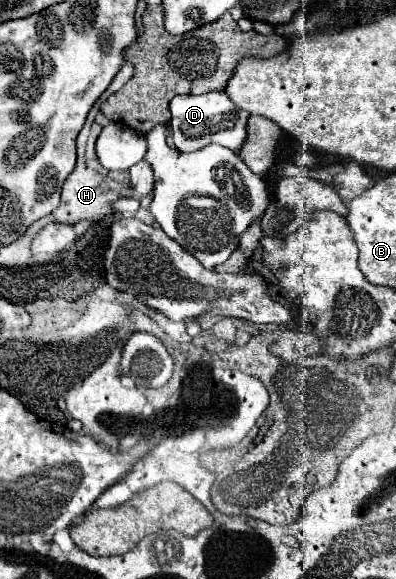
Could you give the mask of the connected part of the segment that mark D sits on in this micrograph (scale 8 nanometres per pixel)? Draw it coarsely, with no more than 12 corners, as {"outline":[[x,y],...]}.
{"outline":[[224,89],[170,101],[180,151],[236,151],[248,113]]}

